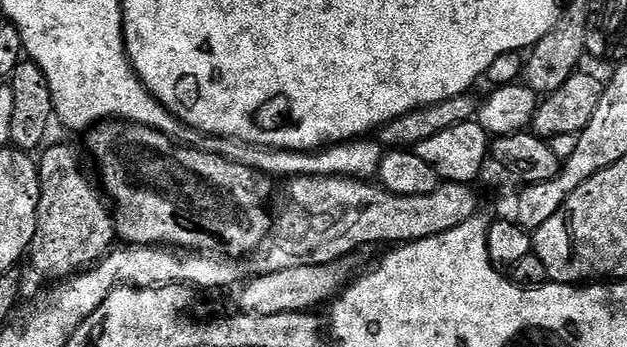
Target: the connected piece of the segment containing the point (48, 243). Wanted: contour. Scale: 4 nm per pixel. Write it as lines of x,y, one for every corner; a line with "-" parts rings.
49,146
41,151
42,158
37,159
40,204
28,263
40,277
47,278
47,283
57,284
101,262
115,245
116,235
111,207
96,186
94,191
89,176
82,171
77,152
70,146

